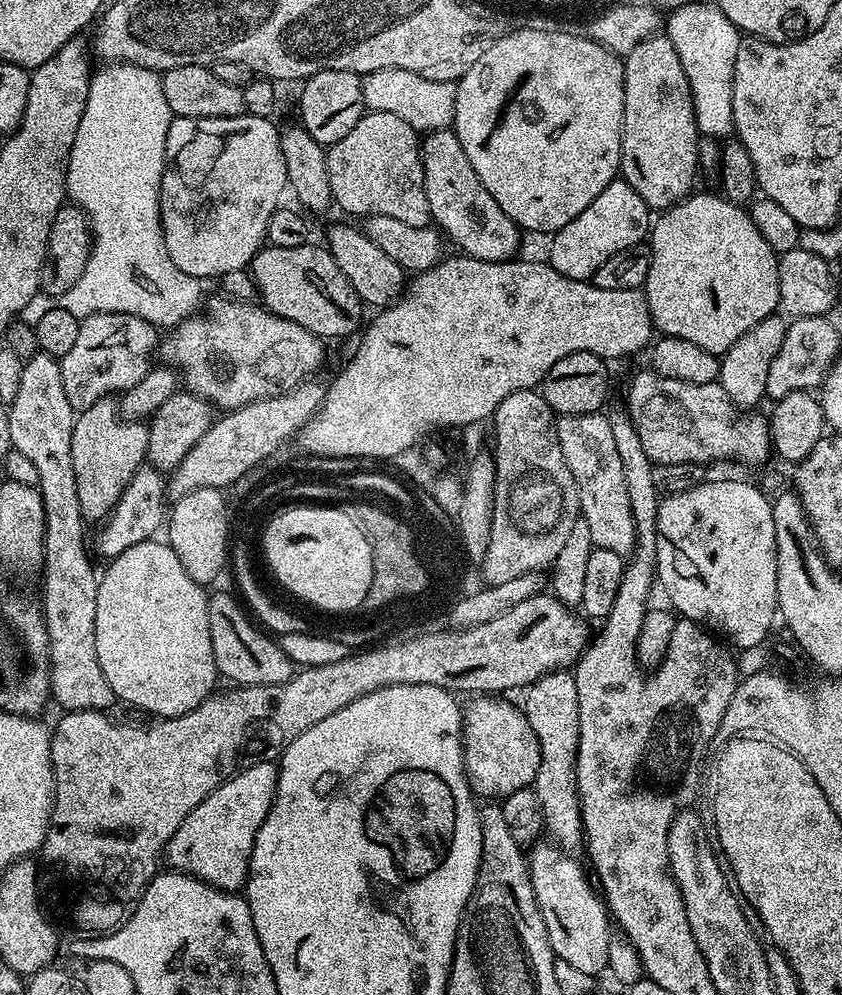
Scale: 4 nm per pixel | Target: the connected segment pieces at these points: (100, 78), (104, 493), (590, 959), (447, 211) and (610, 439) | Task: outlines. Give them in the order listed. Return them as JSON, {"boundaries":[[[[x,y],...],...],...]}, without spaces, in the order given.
{"boundaries":[[[[112,62],[93,75],[86,110],[82,122],[78,122],[78,134],[74,134],[74,146],[70,150],[66,193],[67,199],[88,220],[88,227],[92,229],[92,249],[86,270],[82,270],[82,278],[78,278],[78,282],[58,298],[59,307],[70,310],[70,314],[79,320],[94,314],[117,312],[134,314],[157,329],[171,330],[201,311],[201,277],[187,276],[174,266],[174,258],[170,258],[170,250],[166,250],[160,221],[160,183],[166,160],[166,134],[173,119],[162,90],[161,73],[142,66]]],[[[105,398],[94,402],[85,412],[79,413],[72,421],[70,438],[70,458],[74,458],[74,482],[78,482],[78,506],[82,506],[85,521],[103,522],[114,510],[122,490],[134,478],[136,469],[145,463],[148,454],[148,426],[144,422],[123,420],[117,408],[117,401]]],[[[555,842],[547,843],[534,845],[527,857],[534,898],[538,902],[542,922],[546,922],[546,934],[550,938],[552,953],[556,958],[570,962],[575,969],[599,977],[599,972],[603,973],[608,967],[610,942],[614,939],[610,913],[586,868],[584,873],[583,866],[572,857],[575,855],[569,854]]],[[[455,131],[427,133],[423,137],[420,153],[426,202],[430,202],[430,214],[435,227],[449,241],[452,239],[463,255],[479,260],[513,259],[522,237],[521,229],[504,213],[502,206],[490,198],[486,186],[482,186],[478,174],[474,174],[474,166],[470,166],[470,158],[466,158],[466,150],[462,150]]],[[[591,412],[577,416],[556,416],[558,446],[562,446],[562,458],[574,474],[574,482],[580,495],[582,524],[588,527],[588,536],[595,547],[614,550],[614,554],[628,558],[636,549],[634,514],[630,510],[630,494],[626,492],[626,473],[622,470],[622,458],[618,458],[618,446],[614,446],[614,430],[607,415]]]]}

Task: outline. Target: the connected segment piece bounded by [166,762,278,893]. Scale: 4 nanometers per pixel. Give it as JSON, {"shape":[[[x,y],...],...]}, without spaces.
{"shape":[[[253,762],[227,777],[214,789],[204,801],[174,830],[166,849],[166,864],[169,869],[185,872],[188,876],[197,876],[202,882],[206,882],[215,888],[221,888],[224,892],[239,893],[248,879],[248,863],[250,854],[254,850],[254,842],[258,830],[264,824],[264,819],[272,809],[272,800],[276,797],[276,778],[278,768],[272,762]]]}

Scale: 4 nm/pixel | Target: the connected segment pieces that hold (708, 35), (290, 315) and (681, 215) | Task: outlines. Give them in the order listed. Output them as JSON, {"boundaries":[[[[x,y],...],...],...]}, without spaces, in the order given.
{"boundaries":[[[[704,12],[700,17],[692,16],[688,20],[688,44],[692,48],[684,48],[682,52],[684,70],[688,74],[688,85],[692,91],[692,105],[696,111],[696,131],[701,137],[728,138],[734,129],[734,58],[738,58],[738,46],[742,39],[741,33],[728,19],[719,14],[711,16]]],[[[315,242],[297,248],[265,246],[252,259],[250,271],[258,289],[259,303],[275,316],[298,322],[298,326],[321,338],[348,336],[356,327],[361,327],[362,301],[354,286],[346,282],[346,274],[338,270],[327,247],[320,245],[319,248]]],[[[698,192],[689,194],[686,199],[678,201],[673,208],[663,209],[657,215],[660,216],[657,220],[655,217],[654,223],[650,228],[648,277],[642,291],[648,303],[648,309],[652,315],[652,323],[657,333],[664,336],[682,338],[686,342],[694,342],[694,346],[702,346],[702,350],[713,352],[715,356],[723,357],[724,352],[730,350],[730,346],[734,346],[734,342],[738,342],[738,338],[742,338],[742,334],[746,334],[746,330],[758,326],[758,322],[762,322],[766,317],[773,315],[780,308],[778,253],[772,249],[770,242],[766,242],[766,238],[762,238],[758,226],[754,226],[751,215],[741,205],[733,204],[720,194],[711,196],[708,192]]]]}

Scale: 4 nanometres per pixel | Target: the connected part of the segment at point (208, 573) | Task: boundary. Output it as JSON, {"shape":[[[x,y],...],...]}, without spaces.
{"shape":[[[219,488],[190,490],[190,494],[171,505],[166,516],[167,544],[172,547],[174,554],[178,554],[182,570],[186,570],[194,582],[205,586],[219,578],[224,559],[230,554],[229,532],[225,529],[225,511],[229,505],[224,501],[224,495]]]}

